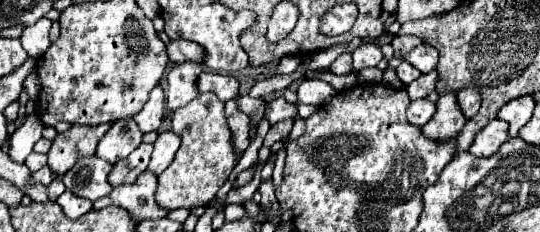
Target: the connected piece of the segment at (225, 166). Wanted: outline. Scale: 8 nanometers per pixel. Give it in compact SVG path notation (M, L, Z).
M214 94L196 96L190 104L172 114L172 132L178 132L182 146L178 148L174 162L158 176L158 188L154 194L156 202L166 210L208 206L238 164L222 102Z

